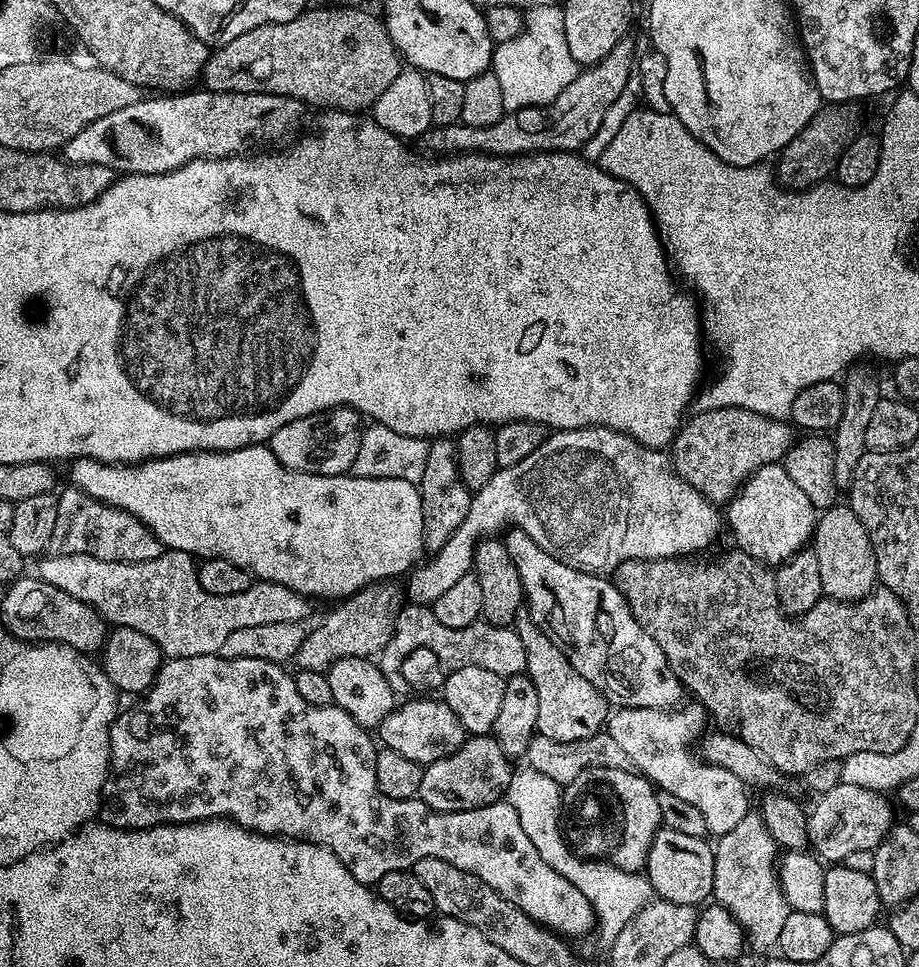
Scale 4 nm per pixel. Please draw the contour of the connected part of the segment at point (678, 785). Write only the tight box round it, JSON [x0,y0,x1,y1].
[606,703,750,838]

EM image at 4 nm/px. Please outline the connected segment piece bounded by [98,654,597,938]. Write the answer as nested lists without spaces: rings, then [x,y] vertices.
[[[220,655],[215,656],[195,656],[194,658],[178,658],[177,660],[169,659],[167,662],[161,663],[160,672],[156,675],[156,681],[148,688],[147,692],[139,697],[140,700],[133,708],[128,708],[119,713],[116,719],[112,721],[112,727],[108,734],[108,751],[110,753],[110,771],[108,780],[104,784],[104,795],[98,813],[99,819],[105,824],[109,824],[112,828],[127,828],[129,832],[138,830],[139,828],[153,828],[155,824],[199,824],[202,820],[230,820],[232,823],[242,826],[251,832],[257,832],[260,836],[275,836],[277,838],[287,838],[290,840],[304,840],[307,844],[317,844],[326,850],[330,850],[342,862],[342,866],[346,866],[346,870],[350,870],[350,874],[354,874],[354,878],[358,878],[358,882],[374,886],[382,878],[382,874],[390,874],[394,870],[410,870],[418,862],[422,862],[422,858],[442,858],[442,862],[450,862],[450,866],[458,866],[458,870],[466,870],[470,874],[474,874],[478,878],[482,878],[482,882],[486,882],[486,886],[490,886],[490,890],[494,890],[498,894],[502,894],[502,898],[506,898],[510,902],[514,902],[514,906],[518,906],[518,910],[522,910],[526,915],[535,920],[537,924],[547,928],[549,932],[559,934],[564,938],[570,936],[584,936],[588,931],[597,927],[596,912],[592,909],[592,904],[584,894],[576,886],[569,882],[566,878],[562,878],[562,874],[558,874],[558,870],[554,870],[547,862],[546,858],[542,858],[542,854],[538,854],[538,849],[534,847],[534,842],[530,842],[530,838],[526,838],[526,830],[522,830],[522,822],[518,822],[518,814],[514,810],[514,806],[508,804],[507,799],[501,798],[490,806],[482,806],[474,810],[462,810],[461,812],[435,812],[430,810],[430,806],[426,806],[417,798],[415,800],[399,800],[398,798],[386,798],[386,794],[382,794],[382,790],[378,790],[378,782],[374,774],[374,766],[376,765],[376,753],[378,751],[377,741],[374,739],[373,733],[369,729],[362,727],[358,722],[354,722],[354,718],[350,718],[350,714],[346,714],[346,710],[342,710],[338,705],[331,703],[326,706],[308,706],[308,703],[302,699],[302,694],[298,694],[298,686],[294,679],[293,673],[287,672],[287,667],[275,664],[274,662],[266,662],[258,658],[238,658],[237,660],[223,660]]]

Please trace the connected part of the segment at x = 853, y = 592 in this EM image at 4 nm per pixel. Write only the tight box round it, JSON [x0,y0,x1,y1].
[814,502,877,600]

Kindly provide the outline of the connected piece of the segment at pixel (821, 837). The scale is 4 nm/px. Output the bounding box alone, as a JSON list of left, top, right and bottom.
[808,783,894,862]

